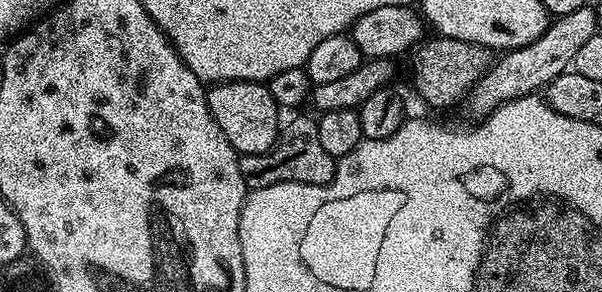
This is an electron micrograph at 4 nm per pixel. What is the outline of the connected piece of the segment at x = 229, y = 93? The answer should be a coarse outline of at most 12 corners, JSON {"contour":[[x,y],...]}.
{"contour":[[264,83],[207,88],[218,129],[236,154],[276,144],[282,108]]}

